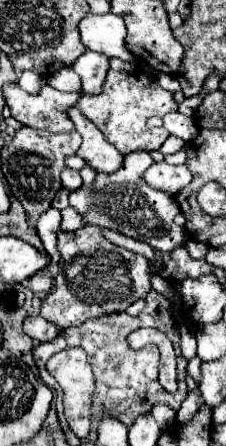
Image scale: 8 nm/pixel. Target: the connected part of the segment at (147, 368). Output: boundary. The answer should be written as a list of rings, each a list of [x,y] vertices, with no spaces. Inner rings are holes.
[[[151,290],[145,300],[147,300],[147,306],[137,318],[131,318],[127,312],[119,312],[119,314],[109,314],[109,316],[101,316],[101,318],[95,318],[95,320],[87,320],[85,324],[81,324],[77,328],[61,330],[61,336],[65,338],[67,346],[83,346],[89,352],[93,374],[95,374],[93,406],[97,406],[97,420],[101,420],[103,416],[111,416],[111,418],[117,418],[123,424],[131,426],[133,420],[139,414],[149,412],[155,402],[165,402],[171,408],[179,410],[181,402],[187,398],[187,392],[189,392],[187,384],[185,384],[187,360],[183,358],[181,348],[179,348],[177,324],[175,324],[173,316],[167,312],[169,302],[165,300],[165,296],[157,294],[155,290]],[[143,326],[159,328],[161,332],[165,332],[169,336],[169,340],[175,346],[175,352],[179,356],[179,360],[177,360],[179,390],[175,394],[165,392],[163,386],[159,384],[159,380],[157,380],[157,358],[143,356],[141,352],[135,352],[133,348],[129,348],[129,344],[127,344],[127,334],[137,330],[137,328],[143,328]]]

